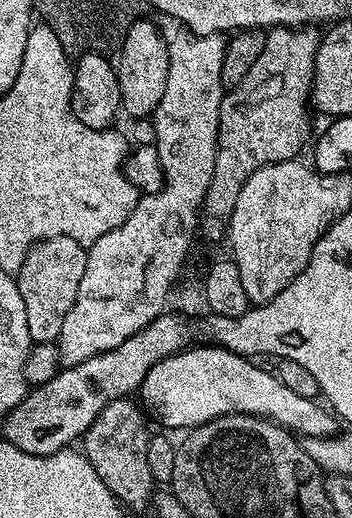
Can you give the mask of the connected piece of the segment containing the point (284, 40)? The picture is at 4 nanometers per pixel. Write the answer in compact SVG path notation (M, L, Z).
M274 27L266 34L265 44L263 45L263 53L259 53L259 57L255 60L255 65L251 65L247 77L243 77L243 81L239 81L239 85L228 88L225 96L221 98L221 108L219 109L219 133L217 134L217 152L215 153L215 173L211 177L211 185L205 194L205 206L203 214L199 219L200 234L205 234L209 239L224 240L227 235L227 224L231 213L235 209L235 201L239 201L239 189L243 189L243 185L247 181L247 177L251 177L251 173L255 173L259 169L263 169L272 163L282 163L288 159L297 159L300 151L304 149L305 142L309 139L309 111L311 112L311 96L313 94L313 74L315 73L315 55L317 53L317 44L319 42L318 32L313 29L294 29L292 27Z

